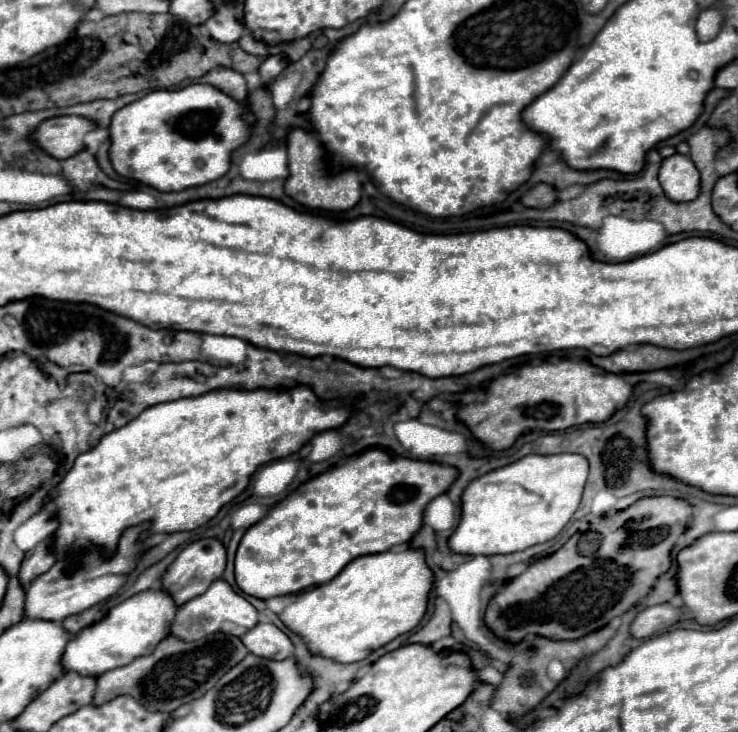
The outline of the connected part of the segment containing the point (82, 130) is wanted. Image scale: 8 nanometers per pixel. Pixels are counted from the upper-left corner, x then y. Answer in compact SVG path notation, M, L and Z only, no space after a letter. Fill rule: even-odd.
M57 116L41 122L41 128L33 132L33 144L45 154L65 160L85 148L83 136L95 130L95 124L81 116Z

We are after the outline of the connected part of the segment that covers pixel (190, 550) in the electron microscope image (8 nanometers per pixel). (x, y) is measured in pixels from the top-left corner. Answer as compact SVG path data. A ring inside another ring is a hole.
M203 538L203 540L191 542L171 562L171 566L165 570L165 576L161 576L161 588L175 600L175 604L181 606L185 604L185 600L191 600L193 596L201 596L201 592L205 592L205 588L209 588L213 580L221 578L225 570L225 562L227 562L227 554L219 540Z

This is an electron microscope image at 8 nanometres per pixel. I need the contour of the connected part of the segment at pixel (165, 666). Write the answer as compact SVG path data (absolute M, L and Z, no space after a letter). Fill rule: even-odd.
M211 634L199 642L183 642L175 636L167 636L157 644L157 648L151 654L139 656L127 666L97 676L93 704L101 706L121 694L129 694L147 710L169 714L181 704L201 698L207 690L211 690L217 684L217 680L223 674L229 672L229 668L237 666L245 656L247 648L243 646L243 642L229 634Z

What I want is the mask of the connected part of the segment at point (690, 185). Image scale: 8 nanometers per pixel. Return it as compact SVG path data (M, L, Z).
M673 154L661 162L657 178L669 200L689 202L699 194L699 172L689 156Z

